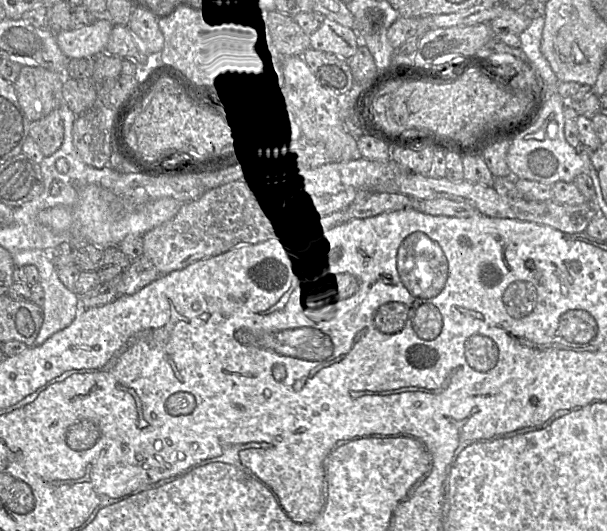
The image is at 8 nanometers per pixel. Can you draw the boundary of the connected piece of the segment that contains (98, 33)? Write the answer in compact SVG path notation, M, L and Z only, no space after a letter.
M101 16L88 25L56 32L56 42L68 59L97 57L106 52L113 27L107 16Z

